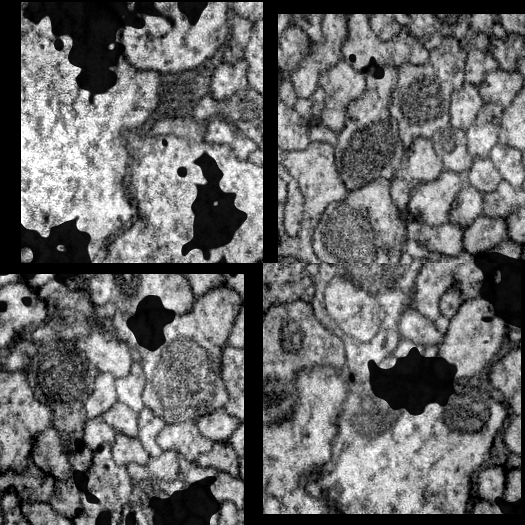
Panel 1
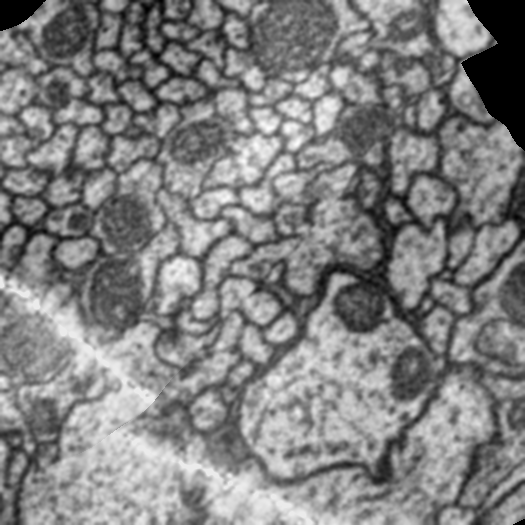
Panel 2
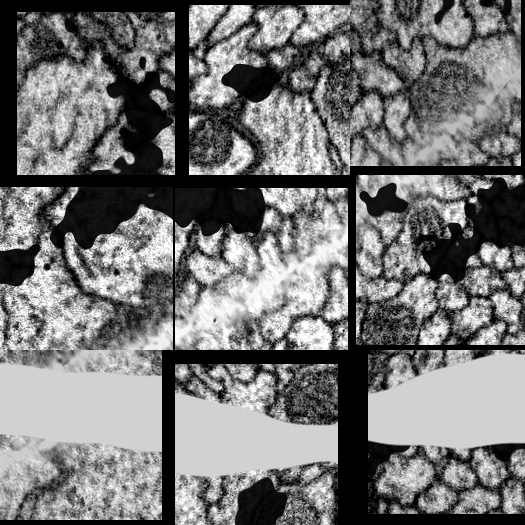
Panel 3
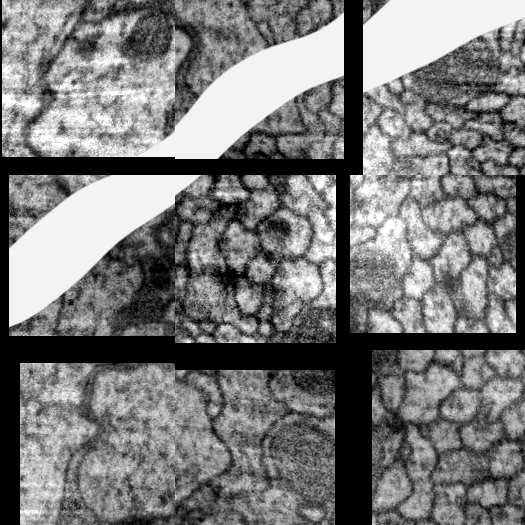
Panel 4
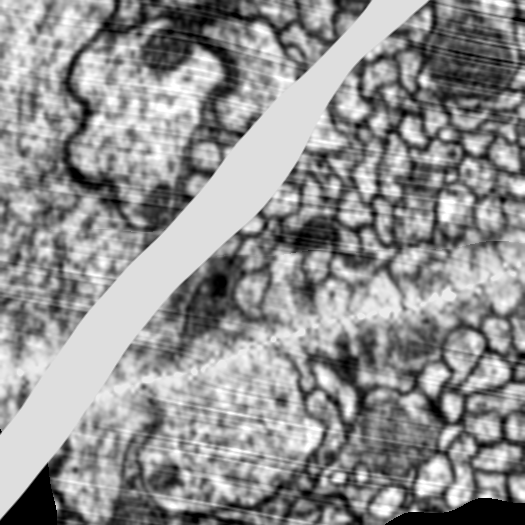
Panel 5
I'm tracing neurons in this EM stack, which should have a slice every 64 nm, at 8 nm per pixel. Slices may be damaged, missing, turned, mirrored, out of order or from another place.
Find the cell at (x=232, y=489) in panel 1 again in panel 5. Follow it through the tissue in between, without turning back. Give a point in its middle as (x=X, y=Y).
(x=508, y=156)

